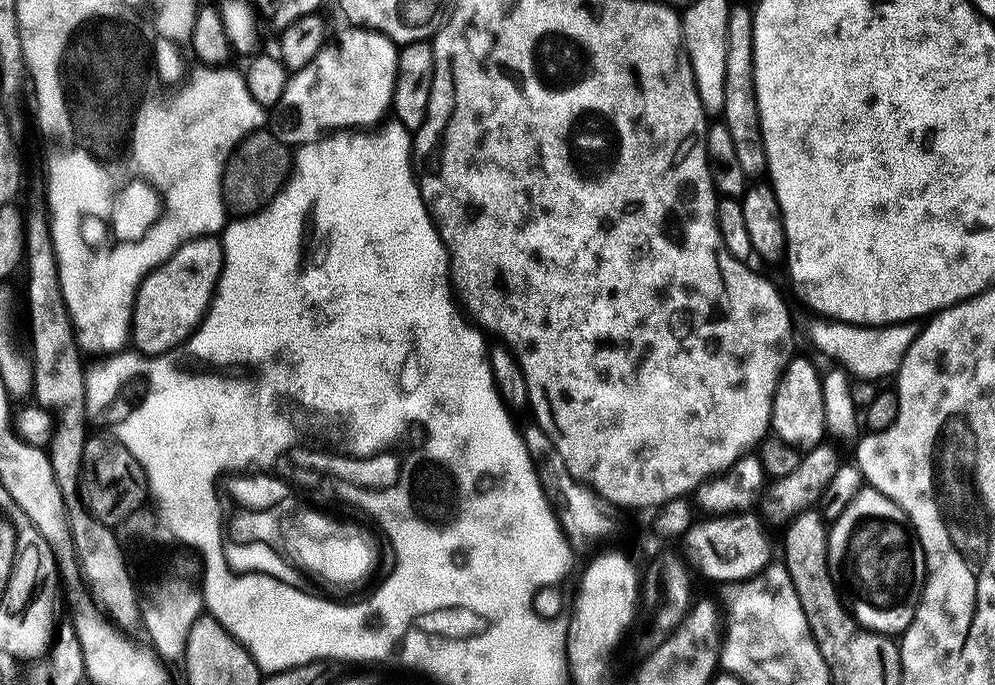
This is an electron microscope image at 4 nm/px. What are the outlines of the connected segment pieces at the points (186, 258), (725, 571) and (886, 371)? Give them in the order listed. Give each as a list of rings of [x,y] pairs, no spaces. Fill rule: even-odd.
[[[200,236],[183,244],[140,283],[132,307],[131,343],[146,356],[161,356],[179,348],[199,328],[224,269],[224,245],[216,236]]]
[[[746,511],[704,518],[708,520],[697,519],[682,536],[684,548],[688,551],[687,563],[691,567],[693,564],[706,579],[724,580],[723,582],[749,580],[751,576],[763,572],[773,559],[772,548],[768,545],[767,534],[764,533],[765,521],[759,515],[752,515],[751,511]]]
[[[827,318],[813,319],[813,324],[808,328],[808,336],[812,344],[824,356],[829,356],[840,368],[848,373],[849,377],[856,380],[883,381],[883,376],[895,377],[902,366],[902,358],[906,358],[906,350],[914,342],[914,338],[920,333],[921,325],[916,322],[902,324],[847,324],[841,320],[829,320]]]

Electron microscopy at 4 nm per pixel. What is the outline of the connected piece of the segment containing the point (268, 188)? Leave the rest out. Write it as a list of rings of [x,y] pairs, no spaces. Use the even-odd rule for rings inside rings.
[[[257,130],[250,133],[238,144],[228,161],[224,163],[224,177],[220,180],[220,190],[224,194],[224,203],[240,216],[250,216],[259,212],[275,198],[280,189],[288,183],[292,175],[294,152],[279,135],[269,130]]]

